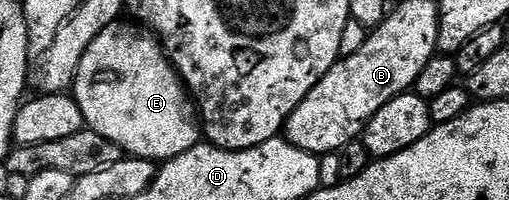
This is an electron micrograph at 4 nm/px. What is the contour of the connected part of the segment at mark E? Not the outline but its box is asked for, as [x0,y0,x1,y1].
[71,21,203,164]

